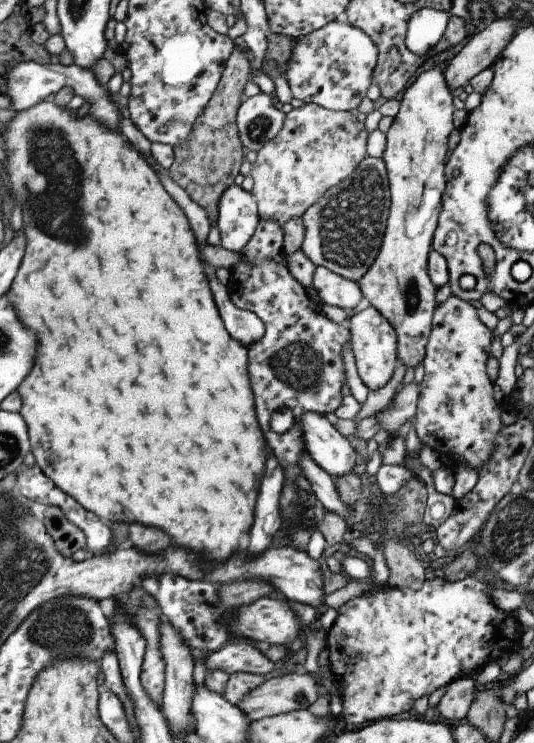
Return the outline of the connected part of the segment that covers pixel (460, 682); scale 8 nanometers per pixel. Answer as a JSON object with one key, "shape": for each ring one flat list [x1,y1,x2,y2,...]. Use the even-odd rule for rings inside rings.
{"shape":[[472,676,453,680,436,706,437,716,442,716,450,722,464,720,475,699,475,685]]}

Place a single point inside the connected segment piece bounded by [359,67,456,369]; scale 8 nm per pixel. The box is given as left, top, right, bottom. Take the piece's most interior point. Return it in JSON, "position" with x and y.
{"position":[398,284]}

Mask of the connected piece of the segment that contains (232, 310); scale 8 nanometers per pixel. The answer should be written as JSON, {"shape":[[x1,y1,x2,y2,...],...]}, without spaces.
{"shape":[[205,264,205,270,207,278,210,278,210,288,214,292,216,306,226,324,226,330,230,332,230,336,234,336,234,340,238,340,248,349,251,344,265,335,263,320,252,311,237,307,232,302,227,287,219,283,216,275,213,274,216,269]]}

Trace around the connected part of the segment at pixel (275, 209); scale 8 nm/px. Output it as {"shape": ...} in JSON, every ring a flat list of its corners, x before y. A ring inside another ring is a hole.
{"shape":[[304,103,302,106,293,108,289,113,286,113,281,131,257,152,256,161,253,162,251,166,251,177,253,180,251,193,257,202,259,218,275,220,278,226,283,228,284,223,289,218,301,217,304,214,304,211,309,206,312,206,322,195,324,195,329,188,332,188,334,185,337,185,339,182,342,182,344,179,347,179,353,174,354,169,365,159,365,156,367,155,368,135,369,132,366,131,364,123,359,122,354,114,350,113,350,111,331,111,314,103]]}

